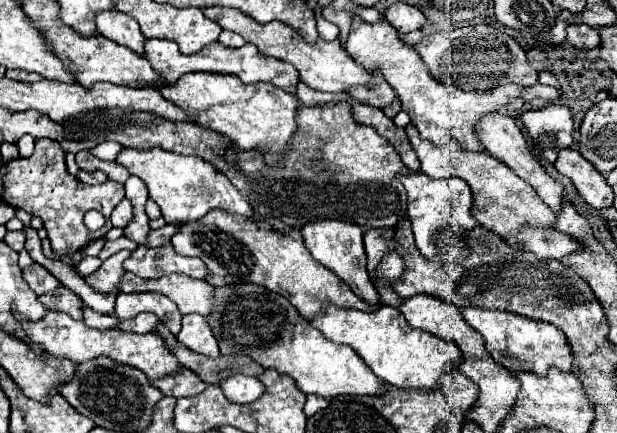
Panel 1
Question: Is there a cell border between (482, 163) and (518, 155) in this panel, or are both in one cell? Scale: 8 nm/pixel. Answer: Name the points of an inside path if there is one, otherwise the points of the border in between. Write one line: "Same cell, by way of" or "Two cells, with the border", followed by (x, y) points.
Two cells, with the border (486, 151), (494, 156), (494, 158), (504, 162), (522, 180), (525, 180), (535, 190), (535, 193), (538, 193), (542, 202), (547, 204), (557, 215)

